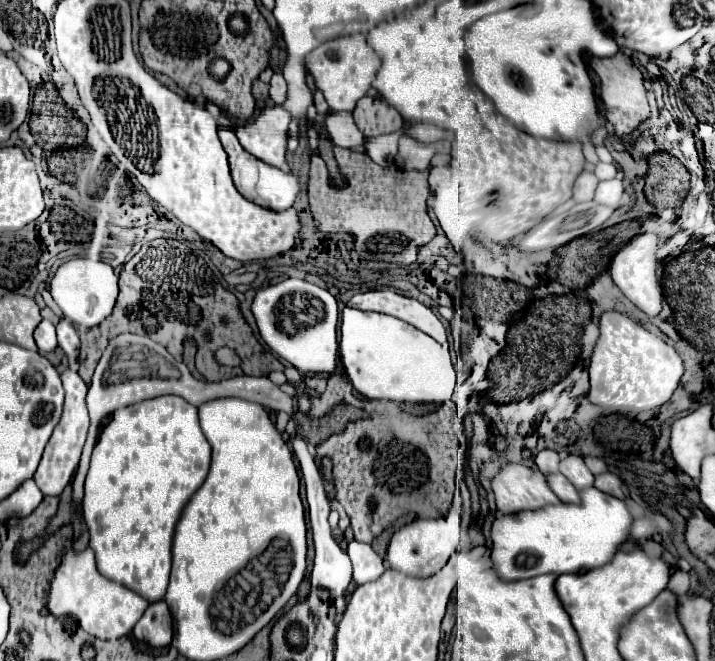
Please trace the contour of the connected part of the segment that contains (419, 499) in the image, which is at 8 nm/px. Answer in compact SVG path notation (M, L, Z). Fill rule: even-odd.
M377 401L377 413L373 413L369 419L347 423L347 429L343 433L331 435L325 443L317 447L319 455L327 455L333 461L333 483L337 489L337 501L351 517L351 529L357 541L371 543L389 525L393 525L397 517L407 513L425 513L425 517L445 517L449 513L455 491L455 471L459 459L457 453L461 447L453 429L453 421L455 417L441 419L437 411L423 417L413 417L401 411L399 405L393 401Z

